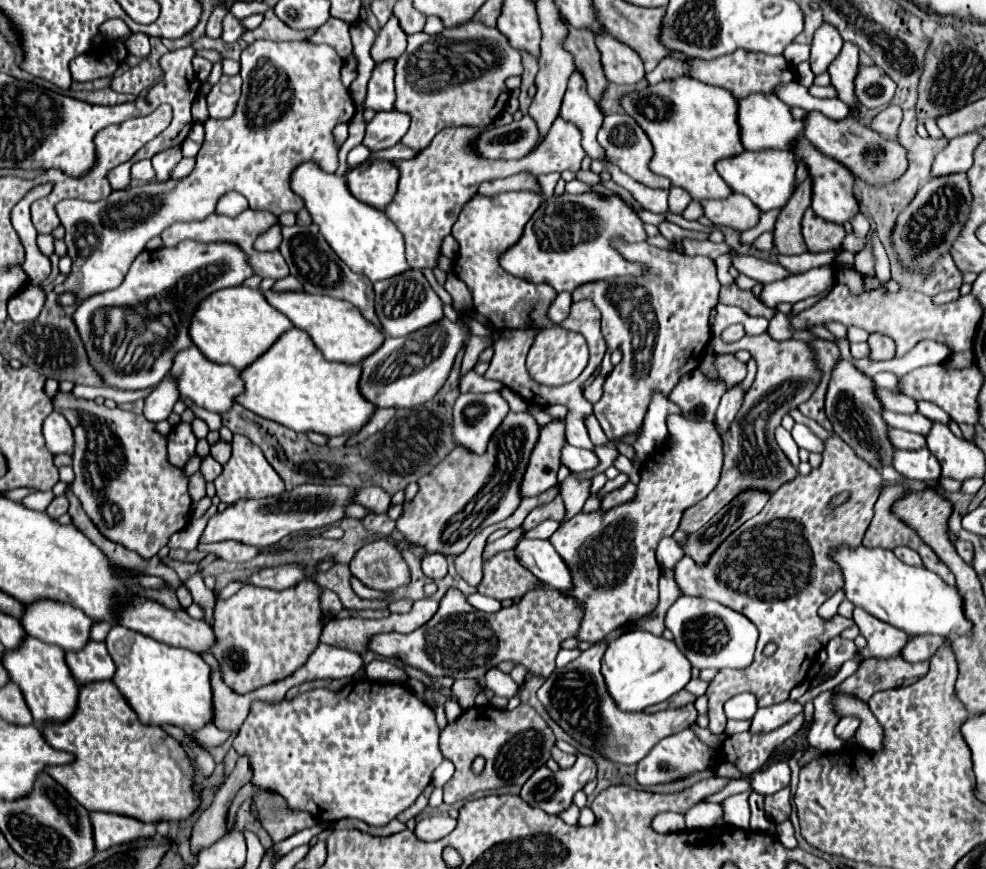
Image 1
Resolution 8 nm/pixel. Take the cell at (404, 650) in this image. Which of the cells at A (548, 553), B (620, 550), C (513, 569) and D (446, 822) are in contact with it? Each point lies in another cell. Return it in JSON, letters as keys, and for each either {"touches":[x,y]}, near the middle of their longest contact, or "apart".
{"A":{"touches":[551,587]},"B":{"touches":[581,609]},"C":{"touches":[527,591]},"D":"apart"}

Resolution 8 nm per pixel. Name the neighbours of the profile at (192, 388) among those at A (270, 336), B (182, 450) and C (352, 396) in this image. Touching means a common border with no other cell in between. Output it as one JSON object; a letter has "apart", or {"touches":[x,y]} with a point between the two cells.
{"A":{"touches":[213,360]},"B":"apart","C":{"touches":[243,387]}}

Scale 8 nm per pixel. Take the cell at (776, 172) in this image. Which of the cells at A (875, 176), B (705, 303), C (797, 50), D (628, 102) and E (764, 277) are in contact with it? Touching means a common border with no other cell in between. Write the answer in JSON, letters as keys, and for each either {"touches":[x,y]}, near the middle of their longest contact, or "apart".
{"A":"apart","B":"apart","C":"apart","D":{"touches":[719,174]},"E":"apart"}

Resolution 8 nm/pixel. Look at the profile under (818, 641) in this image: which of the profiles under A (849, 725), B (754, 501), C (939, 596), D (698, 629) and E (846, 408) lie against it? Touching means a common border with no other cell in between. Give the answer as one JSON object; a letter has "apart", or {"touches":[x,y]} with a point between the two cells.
{"A":"apart","B":{"touches":[727,537]},"C":{"touches":[836,563]},"D":{"touches":[739,613]},"E":{"touches":[857,454]}}

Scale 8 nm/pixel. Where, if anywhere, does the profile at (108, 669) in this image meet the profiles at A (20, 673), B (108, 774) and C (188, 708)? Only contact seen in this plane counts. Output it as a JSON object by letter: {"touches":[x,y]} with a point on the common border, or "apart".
{"A":{"touches":[69,669]},"B":{"touches":[94,681]},"C":{"touches":[111,659]}}

